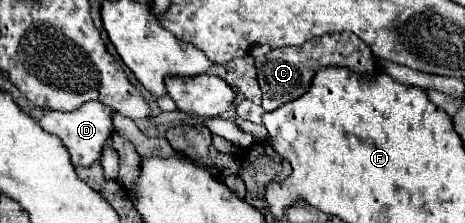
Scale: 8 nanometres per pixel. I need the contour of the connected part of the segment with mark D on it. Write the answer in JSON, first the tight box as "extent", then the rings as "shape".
{"extent":[39,102,113,166],"shape":[[[87,102],[75,112],[45,112],[45,116],[39,120],[41,128],[49,134],[57,134],[63,144],[67,146],[71,154],[73,166],[91,166],[93,162],[99,162],[101,150],[109,136],[113,134],[113,122],[111,122],[113,110],[99,104],[99,102]]]}

